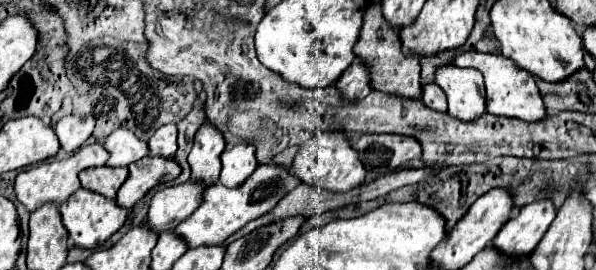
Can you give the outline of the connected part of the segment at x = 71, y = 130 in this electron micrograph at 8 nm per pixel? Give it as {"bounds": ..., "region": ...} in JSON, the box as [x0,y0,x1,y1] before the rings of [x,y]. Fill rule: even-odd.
{"bounds":[54,115,94,153],"region":[[[68,115],[54,125],[60,147],[68,153],[82,147],[86,139],[92,135],[92,129],[94,129],[92,115]]]}

